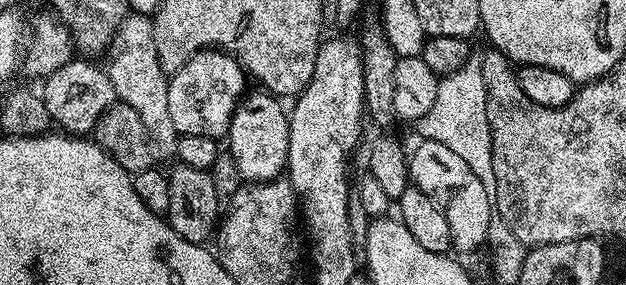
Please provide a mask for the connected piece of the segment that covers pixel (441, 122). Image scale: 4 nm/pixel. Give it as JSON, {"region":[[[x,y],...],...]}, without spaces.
{"region":[[[471,49],[465,66],[457,74],[439,79],[438,96],[429,112],[417,121],[416,128],[426,140],[442,142],[450,146],[454,154],[459,154],[462,162],[474,170],[474,174],[485,178],[492,175],[492,139],[489,123],[486,119],[486,86],[482,75],[482,58],[484,52]]]}

